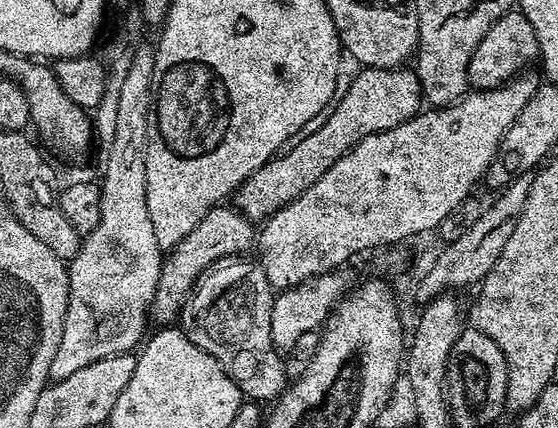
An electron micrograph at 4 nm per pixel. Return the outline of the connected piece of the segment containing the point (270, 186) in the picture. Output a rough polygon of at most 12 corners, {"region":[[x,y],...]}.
{"region":[[362,68],[235,190],[263,223],[367,135],[422,112],[412,68]]}

